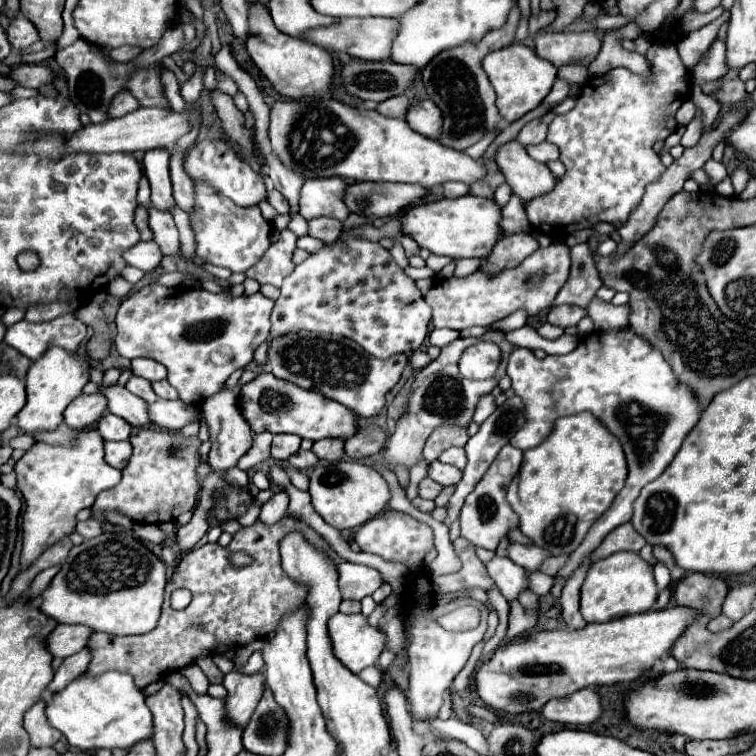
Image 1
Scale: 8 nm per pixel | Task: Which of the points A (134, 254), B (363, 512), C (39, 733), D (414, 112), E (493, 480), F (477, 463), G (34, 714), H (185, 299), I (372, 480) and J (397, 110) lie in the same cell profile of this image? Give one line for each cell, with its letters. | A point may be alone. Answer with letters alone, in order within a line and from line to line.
A
B I
C G
D
E
F
H
J

